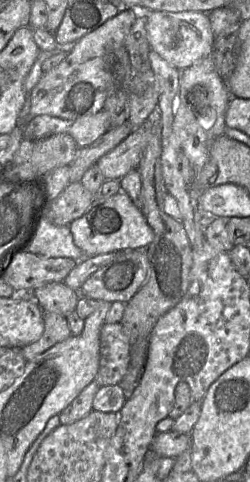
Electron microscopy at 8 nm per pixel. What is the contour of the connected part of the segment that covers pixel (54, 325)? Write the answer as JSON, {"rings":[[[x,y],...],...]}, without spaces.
{"rings":[[[44,311],[43,320],[45,328],[41,338],[21,348],[26,361],[34,359],[37,355],[44,353],[55,344],[72,336],[65,316],[55,312]]]}

